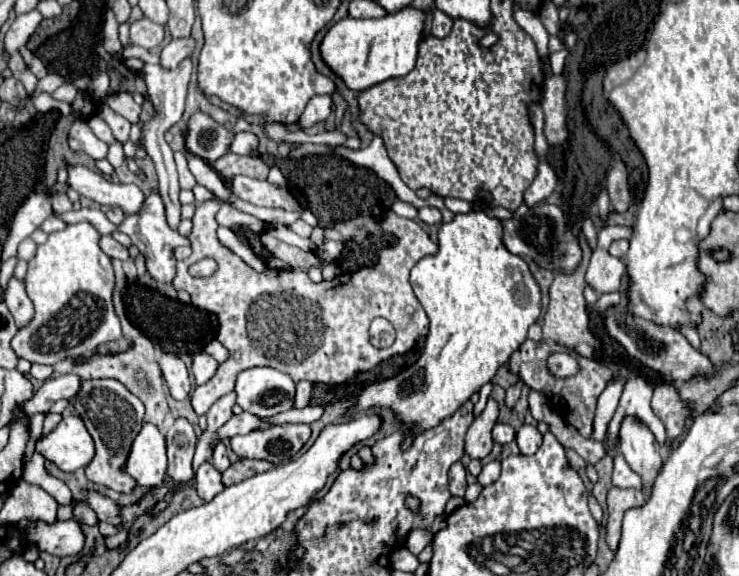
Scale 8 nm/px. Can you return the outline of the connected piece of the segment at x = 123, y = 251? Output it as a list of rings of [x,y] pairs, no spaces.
[[[102,237],[100,239],[100,247],[102,247],[102,251],[108,255],[108,257],[112,257],[112,259],[120,259],[120,261],[128,261],[128,249],[126,247],[122,247],[114,237]]]

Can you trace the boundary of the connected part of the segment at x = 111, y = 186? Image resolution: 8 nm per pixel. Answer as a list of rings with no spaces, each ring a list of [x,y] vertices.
[[[68,165],[68,187],[78,191],[82,197],[88,197],[100,205],[116,207],[120,205],[124,213],[136,213],[144,203],[144,193],[136,185],[122,185],[104,179],[100,173],[90,171],[82,165]]]

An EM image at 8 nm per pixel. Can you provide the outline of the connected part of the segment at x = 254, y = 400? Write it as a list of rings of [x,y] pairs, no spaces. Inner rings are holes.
[[[252,367],[236,379],[238,405],[258,417],[272,417],[294,407],[296,383],[272,367]]]

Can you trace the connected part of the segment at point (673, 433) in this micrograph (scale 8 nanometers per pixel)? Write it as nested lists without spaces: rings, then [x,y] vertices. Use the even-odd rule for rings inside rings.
[[[662,383],[654,387],[652,409],[658,415],[658,419],[664,423],[668,433],[668,445],[670,445],[670,441],[684,431],[684,419],[688,415],[688,409],[678,399],[678,391],[672,383]]]

